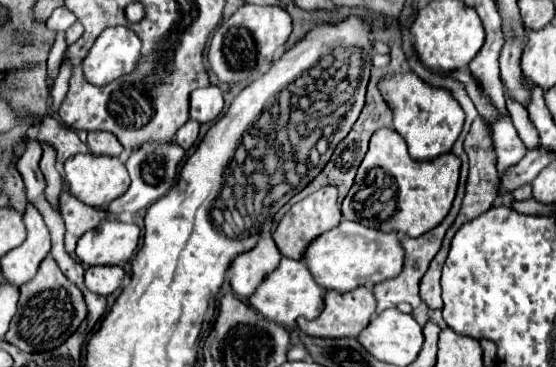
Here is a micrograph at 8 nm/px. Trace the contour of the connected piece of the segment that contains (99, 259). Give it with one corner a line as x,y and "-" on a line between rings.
104,220
78,240
76,256
86,266
122,266
132,256
138,238
140,228
134,222

